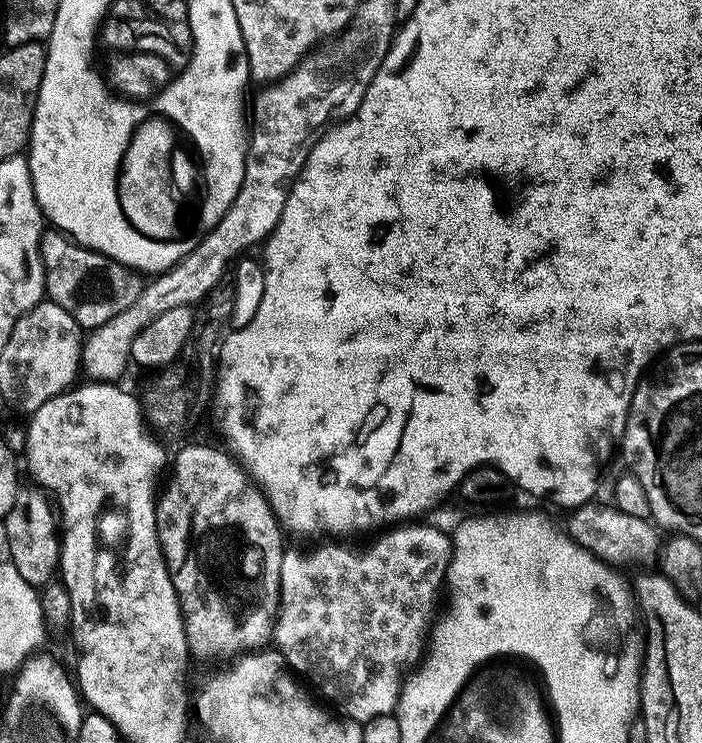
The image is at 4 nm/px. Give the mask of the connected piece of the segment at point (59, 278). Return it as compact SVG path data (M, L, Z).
M59 230L45 231L40 239L40 257L44 263L44 287L47 299L52 300L70 318L79 322L81 329L91 330L110 322L116 314L122 314L144 289L141 273L125 268L109 256L93 248L83 248L75 240Z

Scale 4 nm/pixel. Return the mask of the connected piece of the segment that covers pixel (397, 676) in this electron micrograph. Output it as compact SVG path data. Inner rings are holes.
M404 522L389 527L361 552L344 544L324 542L328 556L328 584L324 586L320 586L322 552L316 548L316 560L310 558L302 562L302 570L310 572L304 572L306 576L300 580L294 572L298 564L294 546L285 547L280 567L280 607L276 610L271 634L275 651L283 654L285 665L297 677L305 676L330 703L337 704L347 719L363 722L378 718L378 714L395 713L406 677L425 655L430 629L438 616L436 603L440 600L440 587L445 587L448 563L452 561L452 538L447 531L439 532L420 523L424 522Z

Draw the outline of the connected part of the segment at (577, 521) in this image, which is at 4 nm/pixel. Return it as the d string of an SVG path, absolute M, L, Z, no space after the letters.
M589 502L580 505L579 508L571 509L567 513L566 534L574 543L581 544L586 551L609 566L628 564L631 560L638 564L644 564L647 560L655 561L662 543L661 537L659 535L656 537L657 529L648 520L622 514L622 510L614 506L607 507L599 508L596 502Z

